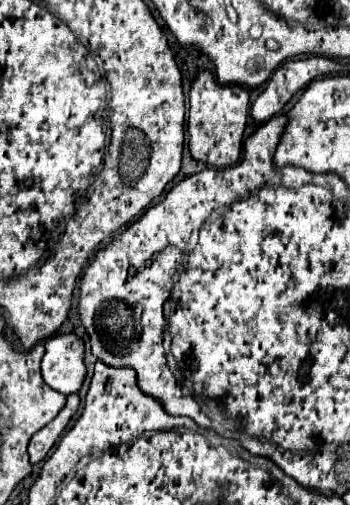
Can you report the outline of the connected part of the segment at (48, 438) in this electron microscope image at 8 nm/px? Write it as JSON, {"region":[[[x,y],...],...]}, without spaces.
{"region":[[[69,394],[67,396],[67,404],[55,416],[55,420],[51,420],[45,428],[41,428],[37,434],[33,434],[33,438],[29,442],[29,460],[31,460],[31,464],[37,464],[37,462],[45,460],[45,456],[49,454],[49,450],[53,448],[53,444],[57,442],[57,438],[65,430],[67,422],[77,412],[77,408],[79,408],[79,396],[77,394]]]}

